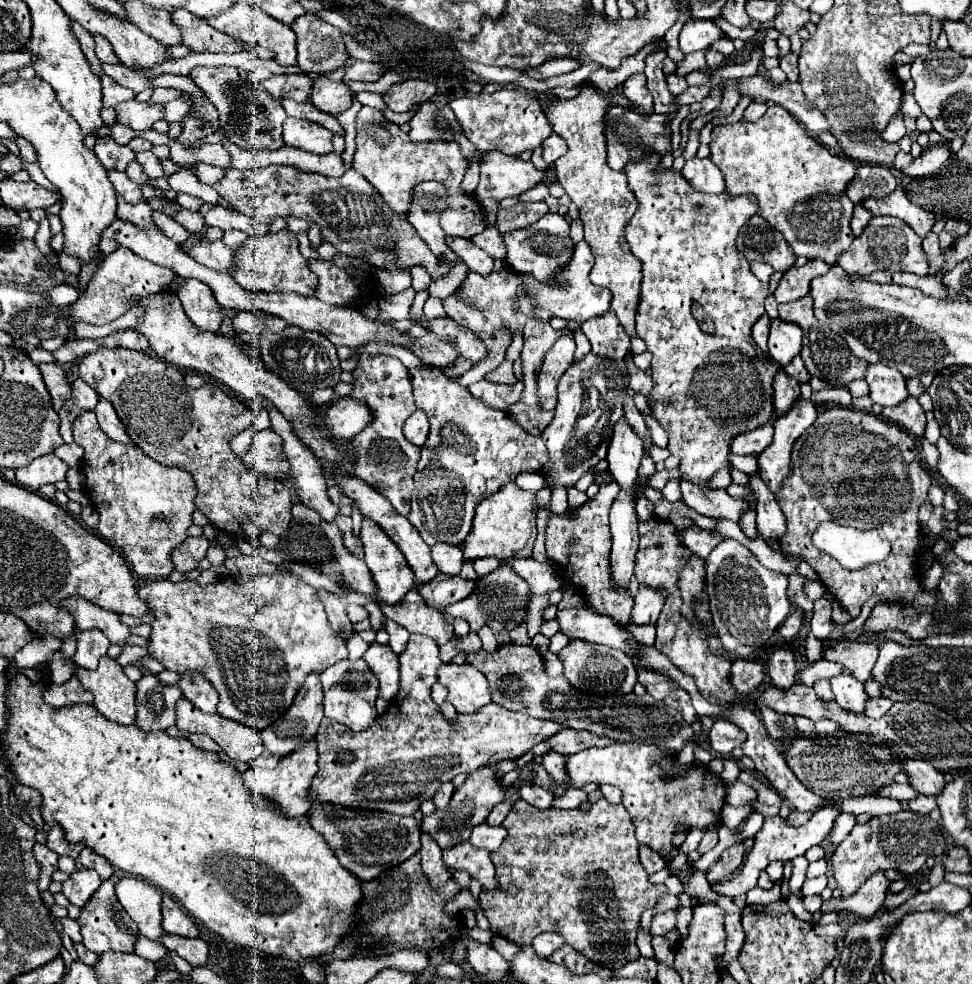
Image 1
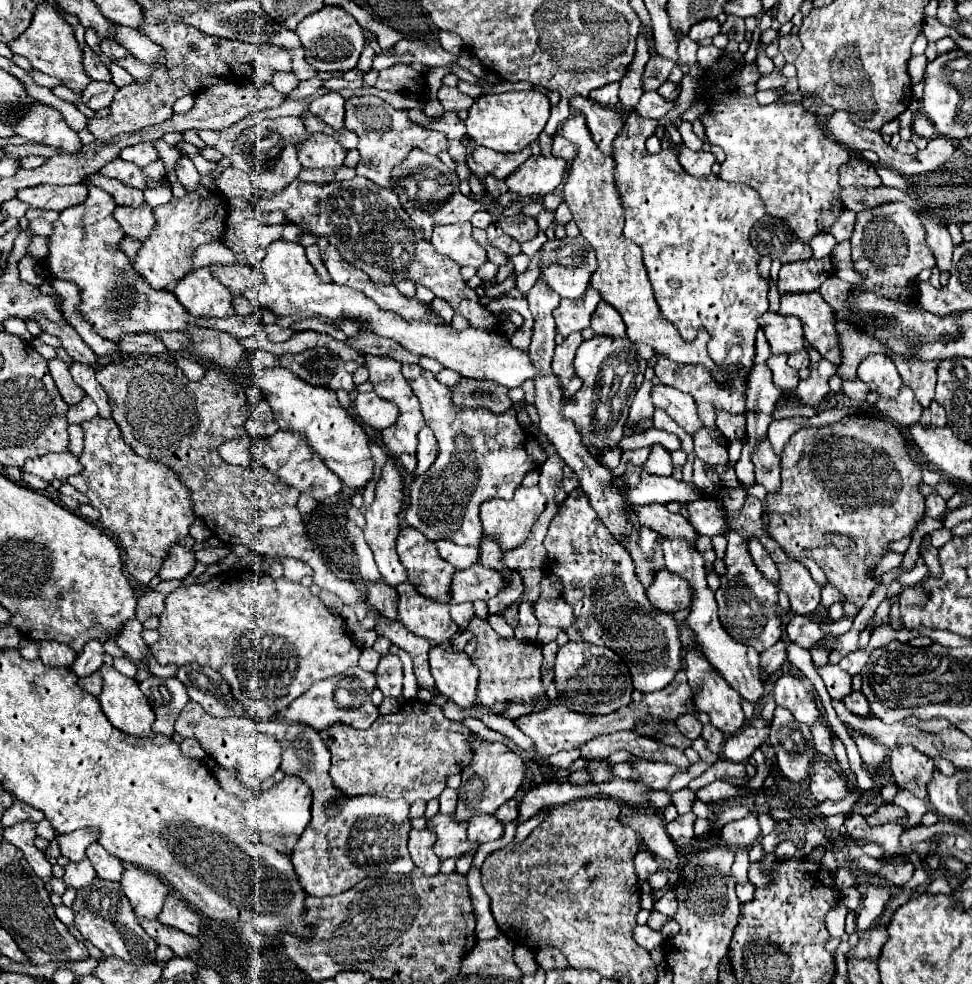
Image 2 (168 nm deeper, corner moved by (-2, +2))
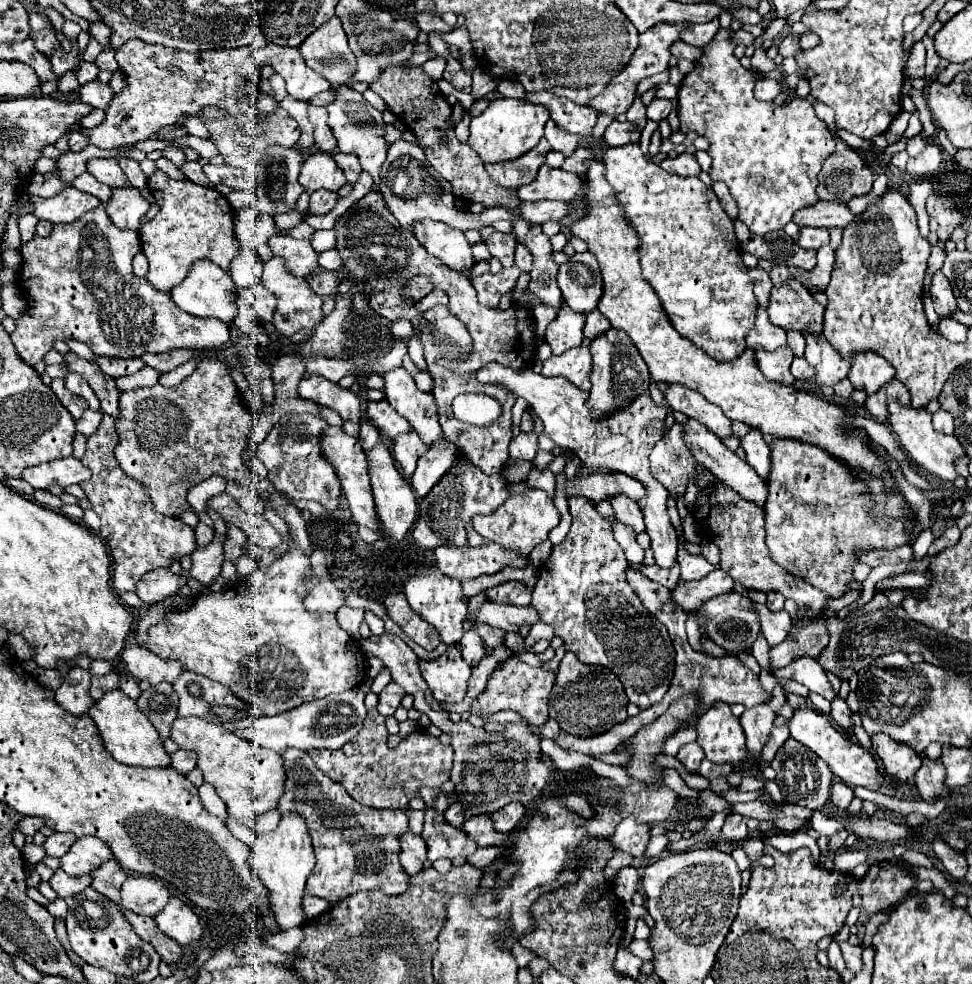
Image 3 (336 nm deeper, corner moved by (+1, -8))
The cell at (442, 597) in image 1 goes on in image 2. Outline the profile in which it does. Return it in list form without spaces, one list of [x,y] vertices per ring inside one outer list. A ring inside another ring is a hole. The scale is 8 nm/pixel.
[[[474,564],[472,568],[458,570],[452,580],[450,604],[474,602],[474,600],[490,600],[500,590],[504,590],[508,580],[502,570],[486,568],[482,564]]]

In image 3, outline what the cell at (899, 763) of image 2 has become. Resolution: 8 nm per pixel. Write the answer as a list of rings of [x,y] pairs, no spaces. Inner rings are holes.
[[[877,734],[871,740],[877,756],[885,766],[885,774],[889,774],[907,790],[915,788],[915,774],[921,768],[921,756],[903,742],[889,740],[885,734]]]

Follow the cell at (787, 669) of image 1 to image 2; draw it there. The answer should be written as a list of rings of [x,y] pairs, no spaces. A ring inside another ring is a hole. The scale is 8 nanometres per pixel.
[[[780,676],[774,684],[774,696],[776,696],[776,704],[790,710],[798,722],[808,726],[812,726],[814,722],[826,724],[822,712],[814,702],[812,692],[806,688],[802,680],[794,676]]]

